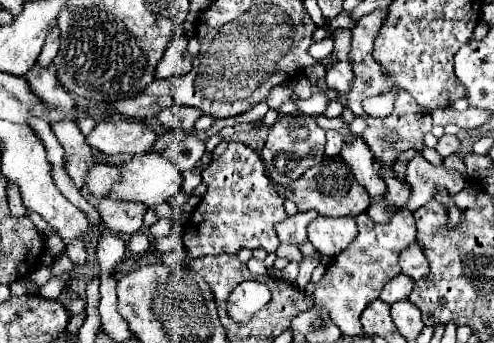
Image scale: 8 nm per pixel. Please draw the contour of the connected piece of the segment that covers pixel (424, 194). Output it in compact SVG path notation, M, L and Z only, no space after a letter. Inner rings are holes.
M414 156L408 162L406 180L412 188L412 196L406 202L406 210L412 212L424 206L430 198L434 198L434 192L438 192L438 188L446 188L446 192L456 194L462 190L462 186L466 186L466 180L462 180L460 174L446 172L444 166L434 166L422 156Z

